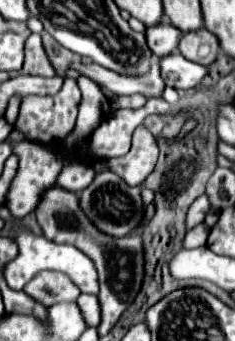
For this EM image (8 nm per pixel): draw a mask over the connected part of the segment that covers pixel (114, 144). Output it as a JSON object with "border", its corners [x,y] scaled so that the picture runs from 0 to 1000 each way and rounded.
{"border":[[[643,290],[583,326],[481,326],[396,390],[391,440],[421,457],[481,463],[540,452],[557,434],[566,384],[626,337],[719,331],[728,308],[702,290]]]}

